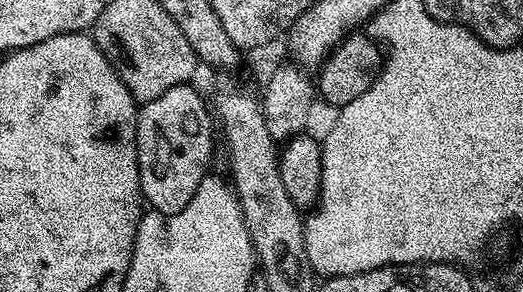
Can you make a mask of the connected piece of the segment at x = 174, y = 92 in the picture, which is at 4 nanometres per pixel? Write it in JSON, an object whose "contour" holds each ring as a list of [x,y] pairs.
{"contour":[[[188,84],[186,86],[174,86],[169,88],[169,92],[161,92],[161,96],[157,96],[157,100],[149,100],[142,103],[138,107],[137,117],[135,120],[135,147],[137,148],[137,164],[139,165],[139,192],[144,203],[147,202],[152,211],[156,214],[176,214],[181,212],[189,204],[189,200],[193,200],[193,196],[197,192],[197,188],[201,184],[203,178],[208,177],[209,170],[207,165],[211,162],[211,122],[213,126],[213,114],[207,106],[203,103],[203,98],[194,90],[194,85]]]}

